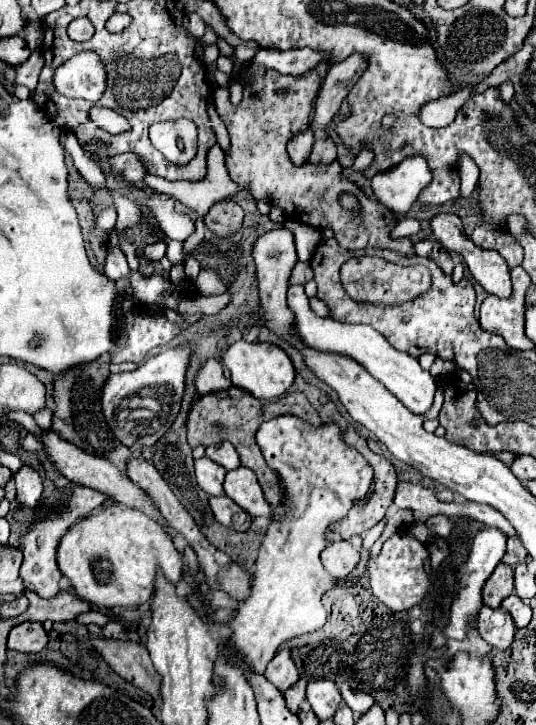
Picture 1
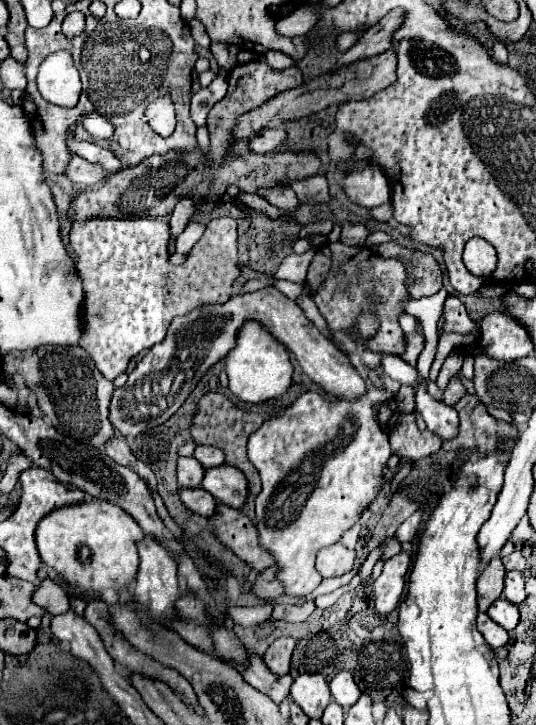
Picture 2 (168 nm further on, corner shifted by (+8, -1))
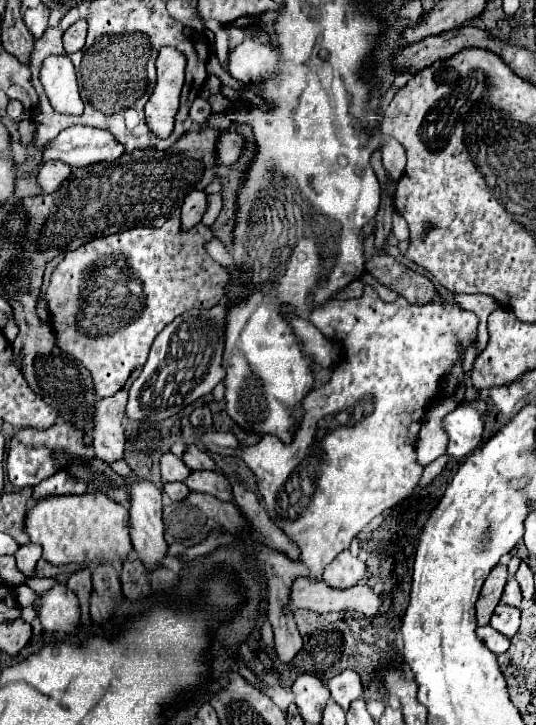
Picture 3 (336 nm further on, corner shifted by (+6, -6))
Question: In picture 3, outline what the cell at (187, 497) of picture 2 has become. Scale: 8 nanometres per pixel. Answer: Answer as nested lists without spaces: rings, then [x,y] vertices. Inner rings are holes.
[[[164,483],[164,493],[170,501],[182,501],[188,495],[188,487],[184,483]]]

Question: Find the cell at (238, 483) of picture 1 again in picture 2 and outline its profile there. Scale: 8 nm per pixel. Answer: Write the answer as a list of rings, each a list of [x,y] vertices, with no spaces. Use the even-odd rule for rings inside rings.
[[[228,464],[208,468],[202,480],[202,488],[210,492],[218,502],[228,504],[230,508],[244,508],[248,498],[248,482],[246,476]]]

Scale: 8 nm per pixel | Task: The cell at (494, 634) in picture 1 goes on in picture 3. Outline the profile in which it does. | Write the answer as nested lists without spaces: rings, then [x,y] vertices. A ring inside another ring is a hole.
[[[486,625],[486,627],[478,627],[478,629],[476,629],[476,635],[478,635],[478,639],[480,639],[480,641],[482,641],[494,655],[506,653],[506,649],[510,647],[510,639],[504,637],[502,633],[494,631],[490,625]]]

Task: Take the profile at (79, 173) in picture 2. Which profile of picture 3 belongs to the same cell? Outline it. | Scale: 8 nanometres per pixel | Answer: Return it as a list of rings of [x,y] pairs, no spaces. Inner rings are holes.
[[[48,161],[40,167],[38,171],[38,187],[42,189],[42,193],[52,193],[60,187],[60,183],[70,175],[70,167],[62,161]]]

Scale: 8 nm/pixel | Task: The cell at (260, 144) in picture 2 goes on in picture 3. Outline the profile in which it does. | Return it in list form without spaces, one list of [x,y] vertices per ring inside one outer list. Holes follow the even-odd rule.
[[[222,131],[222,137],[218,139],[218,165],[232,165],[238,155],[244,151],[242,135],[236,131]]]

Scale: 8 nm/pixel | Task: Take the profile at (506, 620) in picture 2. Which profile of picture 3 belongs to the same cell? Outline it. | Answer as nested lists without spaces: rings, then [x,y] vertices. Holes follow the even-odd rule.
[[[500,603],[490,619],[490,625],[506,637],[512,637],[520,627],[520,609]]]

